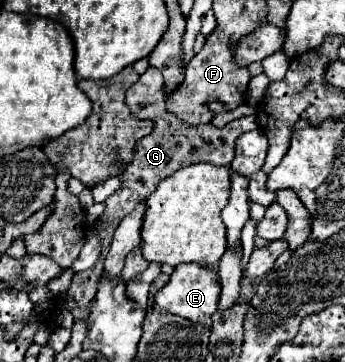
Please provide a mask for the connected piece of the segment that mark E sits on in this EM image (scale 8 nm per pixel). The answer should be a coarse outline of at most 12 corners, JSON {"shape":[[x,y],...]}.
{"shape":[[177,265],[153,299],[211,327],[221,285],[211,269]]}

